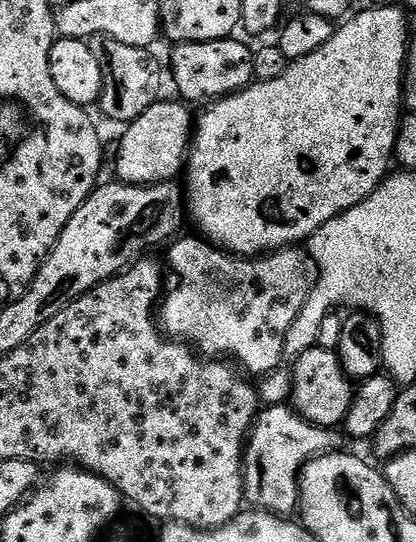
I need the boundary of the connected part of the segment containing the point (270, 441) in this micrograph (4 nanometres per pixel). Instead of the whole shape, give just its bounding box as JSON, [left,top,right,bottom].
[244,404,341,518]

